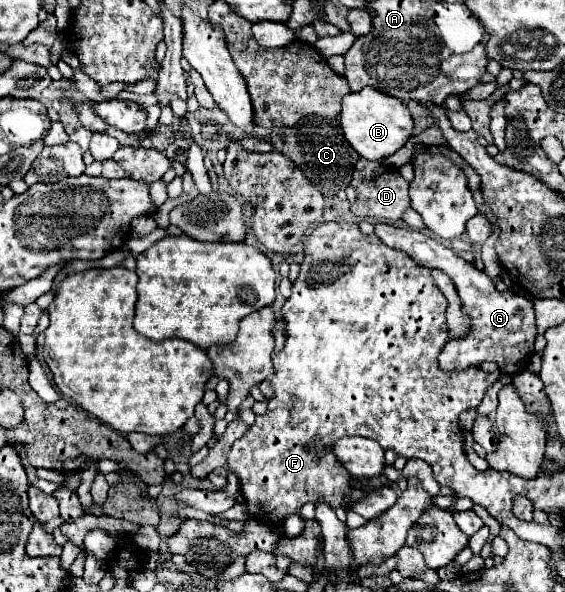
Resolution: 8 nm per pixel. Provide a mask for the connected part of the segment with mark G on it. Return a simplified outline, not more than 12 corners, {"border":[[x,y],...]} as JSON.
{"border":[[376,223],[388,247],[440,269],[470,319],[440,369],[526,371],[534,307],[422,231]]}

